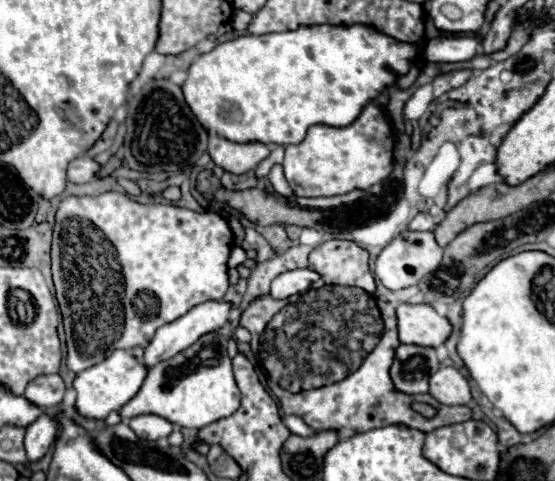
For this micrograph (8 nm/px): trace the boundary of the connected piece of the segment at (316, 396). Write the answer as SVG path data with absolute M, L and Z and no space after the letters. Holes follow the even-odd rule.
M384 306L382 308L382 318L384 318L382 340L378 342L374 352L362 362L362 366L354 374L344 378L342 382L322 386L322 388L316 388L316 390L298 392L298 394L282 390L280 386L272 386L272 394L280 400L282 412L302 416L306 420L306 424L312 426L314 430L350 428L354 432L366 432L366 430L374 430L374 428L382 428L382 426L392 426L392 424L402 424L402 426L408 426L408 428L416 428L420 432L432 432L432 430L436 430L440 426L470 420L472 418L472 408L470 406L444 406L444 404L436 402L430 394L424 394L424 396L416 394L416 398L414 398L414 396L408 396L408 394L398 392L394 388L392 378L390 378L390 366L392 366L394 352L396 352L394 346L400 344L398 330L396 330L394 308ZM414 400L434 406L436 416L434 418L424 418L422 414L414 412L410 408L410 404L408 404L408 402L414 402Z

